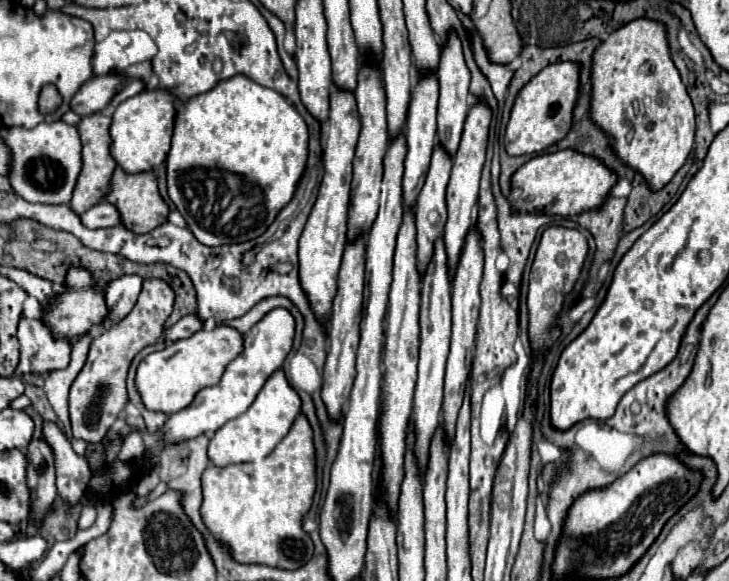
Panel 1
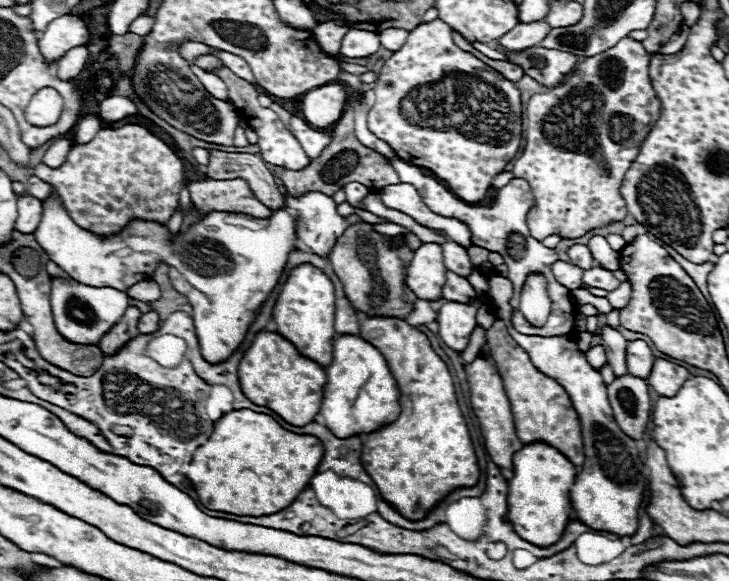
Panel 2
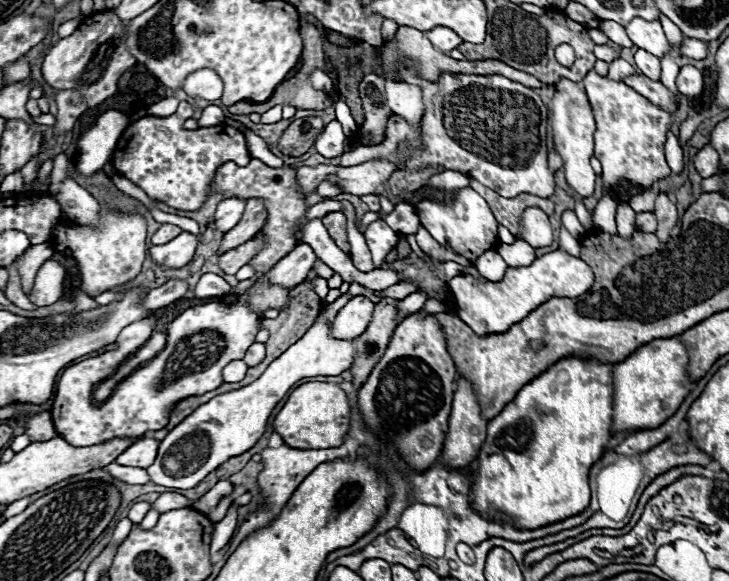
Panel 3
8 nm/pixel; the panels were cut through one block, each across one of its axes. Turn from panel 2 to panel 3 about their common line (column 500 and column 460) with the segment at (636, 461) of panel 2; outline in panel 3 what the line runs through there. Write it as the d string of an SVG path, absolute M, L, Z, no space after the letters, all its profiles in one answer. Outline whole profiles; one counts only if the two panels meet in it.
M554 250L536 258L530 266L508 268L502 282L478 282L472 276L454 276L448 286L454 294L456 316L470 326L476 336L488 336L506 332L512 324L524 320L532 310L550 298L582 296L590 290L592 282L594 274L584 260L572 258L562 250Z

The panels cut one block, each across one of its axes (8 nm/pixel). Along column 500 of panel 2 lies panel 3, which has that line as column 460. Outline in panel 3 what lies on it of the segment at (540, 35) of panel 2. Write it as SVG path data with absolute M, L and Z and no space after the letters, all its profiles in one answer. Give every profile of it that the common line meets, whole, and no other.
M438 26L438 28L430 30L430 32L426 32L426 36L442 52L450 52L450 50L454 50L454 48L458 48L462 44L462 38L454 30L444 28L444 26Z

